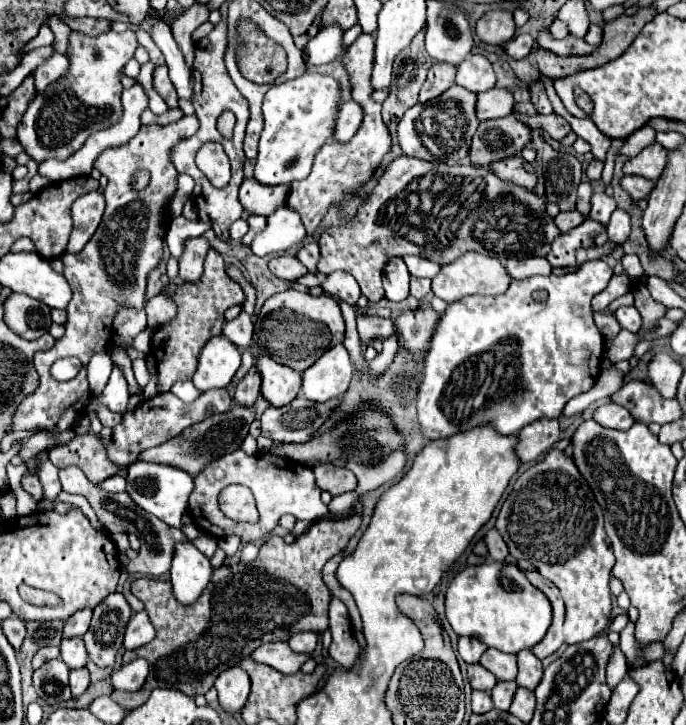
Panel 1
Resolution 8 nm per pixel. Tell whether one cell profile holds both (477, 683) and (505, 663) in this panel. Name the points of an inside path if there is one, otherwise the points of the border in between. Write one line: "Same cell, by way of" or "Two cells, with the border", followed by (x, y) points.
Two cells, with the border (479, 663), (482, 664), (484, 668), (487, 668), (490, 672), (492, 672), (492, 674), (494, 674), (494, 676), (496, 676), (496, 678), (499, 681)

